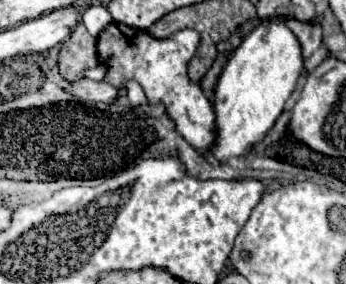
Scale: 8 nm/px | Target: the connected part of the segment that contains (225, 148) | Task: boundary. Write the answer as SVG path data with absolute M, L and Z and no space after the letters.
M272 18L258 24L250 34L244 36L242 44L224 66L212 100L218 130L216 148L212 148L212 154L218 162L224 164L230 156L240 156L244 148L250 148L266 136L284 110L286 100L294 92L302 66L304 58L300 42L286 26L284 18Z

